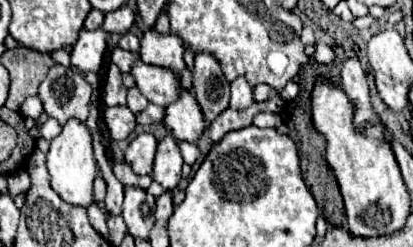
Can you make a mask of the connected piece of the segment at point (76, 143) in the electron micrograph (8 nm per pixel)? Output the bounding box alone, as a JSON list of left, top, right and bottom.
[47,119,98,207]

